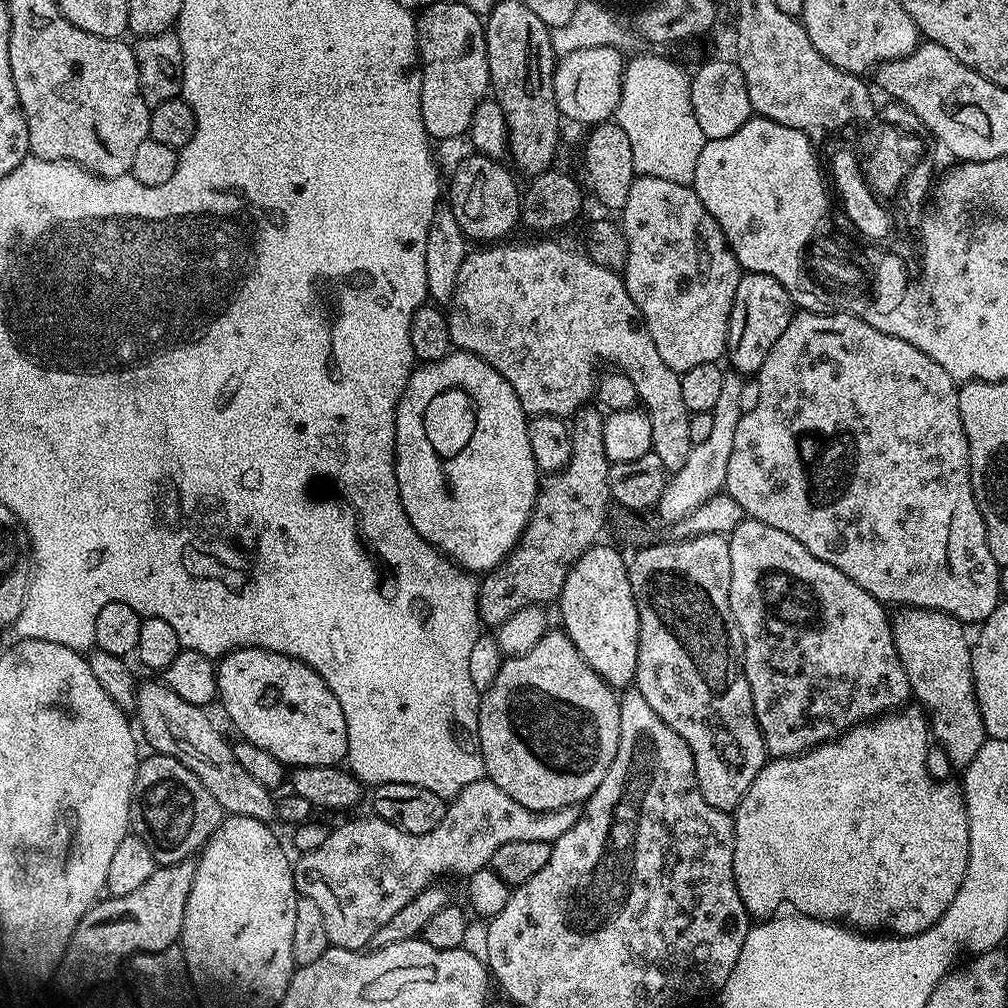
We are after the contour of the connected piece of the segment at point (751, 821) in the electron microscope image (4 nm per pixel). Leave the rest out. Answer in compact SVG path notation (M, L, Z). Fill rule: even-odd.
M904 706L865 720L862 724L855 724L843 736L830 740L827 744L820 744L800 756L781 756L765 763L734 813L734 882L749 917L768 918L779 913L783 904L789 904L792 907L789 909L795 910L801 916L813 916L815 920L830 920L845 926L855 926L868 934L883 930L893 936L913 936L934 926L940 921L942 914L946 914L950 902L954 902L954 894L958 894L962 886L968 865L970 830L966 802L959 783L935 780L928 773L930 721L923 707L912 707Z

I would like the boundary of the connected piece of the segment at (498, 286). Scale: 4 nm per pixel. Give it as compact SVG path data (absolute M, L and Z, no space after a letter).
M568 236L562 237L561 240L552 239L556 238L536 238L533 244L496 242L491 246L481 247L484 248L481 252L469 251L468 256L462 262L462 270L458 270L458 282L452 303L446 308L453 349L474 354L485 360L490 366L494 366L494 370L498 370L498 374L502 374L502 378L506 378L506 382L510 382L514 394L518 394L518 402L522 402L522 410L529 417L558 416L571 418L575 416L579 408L585 407L593 399L598 383L596 356L601 356L606 363L612 364L608 366L611 366L615 371L624 372L626 378L630 378L630 382L634 382L634 390L639 403L650 418L652 451L658 454L658 458L662 458L664 469L669 474L682 470L682 466L686 466L686 458L690 458L693 444L690 442L690 413L686 402L682 399L681 373L670 370L670 366L666 366L666 362L662 362L662 358L658 354L658 346L654 346L654 338L650 338L650 330L646 326L644 315L640 313L634 298L630 298L630 294L626 290L623 275L619 271L612 271L606 266L600 266L597 262L592 261L581 241L579 244L578 241L571 240Z

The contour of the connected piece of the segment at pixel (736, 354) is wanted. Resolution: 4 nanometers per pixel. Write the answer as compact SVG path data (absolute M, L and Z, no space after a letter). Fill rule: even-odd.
M744 272L738 282L738 294L734 294L734 306L730 310L730 326L728 327L728 347L726 360L731 367L741 374L759 373L762 362L766 362L766 354L770 354L770 346L782 338L782 330L791 322L794 305L790 294L770 274Z

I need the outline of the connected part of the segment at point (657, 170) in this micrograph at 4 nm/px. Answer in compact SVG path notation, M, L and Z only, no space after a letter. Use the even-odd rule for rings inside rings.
M636 56L625 63L622 94L614 120L626 130L626 138L630 138L630 151L634 153L639 175L691 185L698 154L702 154L706 142L702 126L694 118L691 89L689 73L664 56Z

